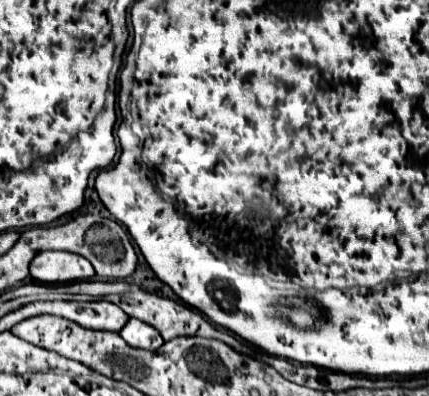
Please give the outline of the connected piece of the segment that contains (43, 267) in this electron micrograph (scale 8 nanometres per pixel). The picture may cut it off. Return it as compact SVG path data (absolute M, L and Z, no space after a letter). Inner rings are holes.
M41 252L33 258L29 272L39 282L73 282L95 276L93 266L73 252Z

